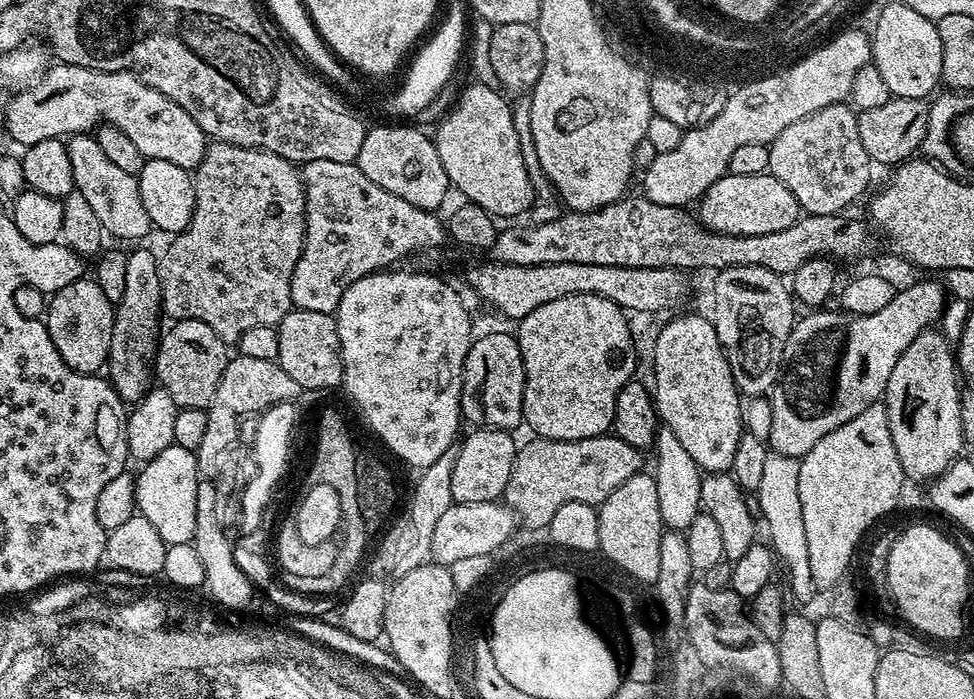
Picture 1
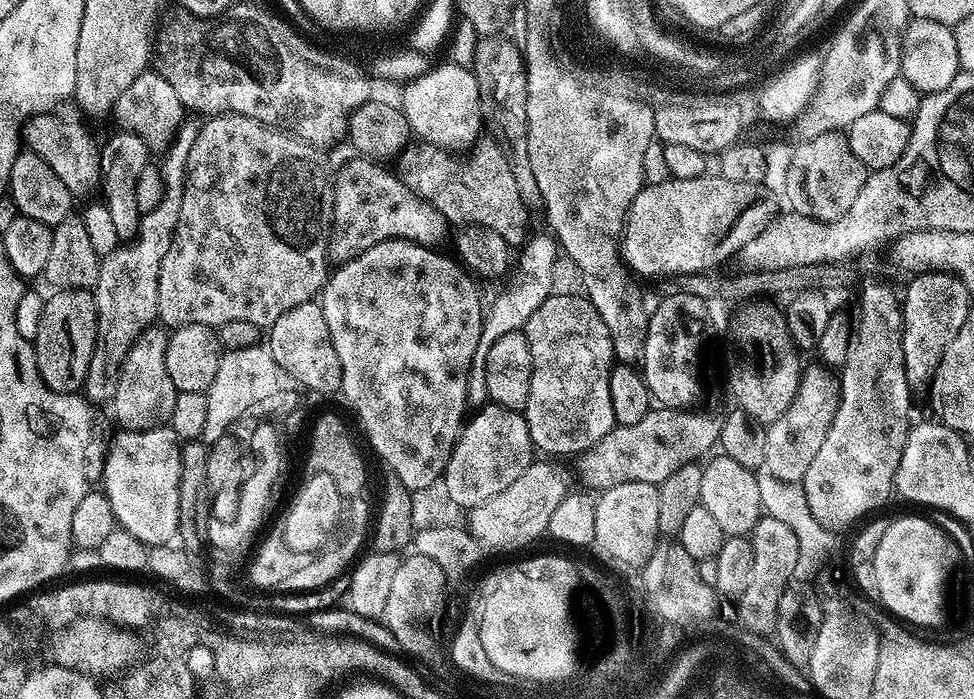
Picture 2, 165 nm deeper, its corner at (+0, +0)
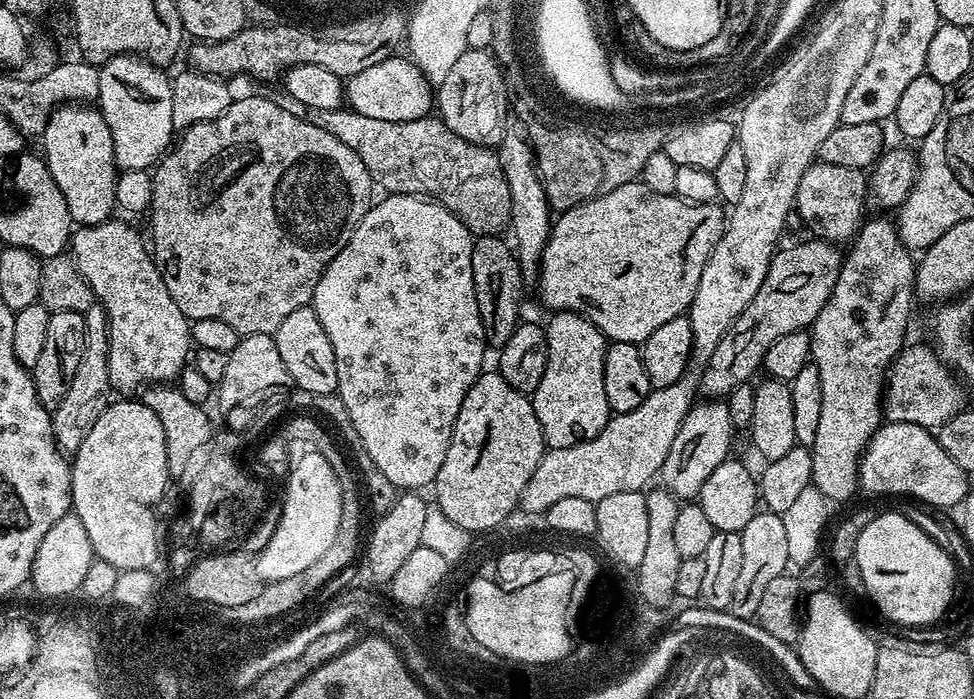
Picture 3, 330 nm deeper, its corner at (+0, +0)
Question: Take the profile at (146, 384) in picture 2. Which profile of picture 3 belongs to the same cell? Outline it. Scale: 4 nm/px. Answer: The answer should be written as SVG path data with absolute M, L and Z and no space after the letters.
M119 218L77 227L70 237L70 255L82 278L108 314L108 373L115 391L132 394L149 384L179 377L193 351L190 321L170 298L149 245Z

